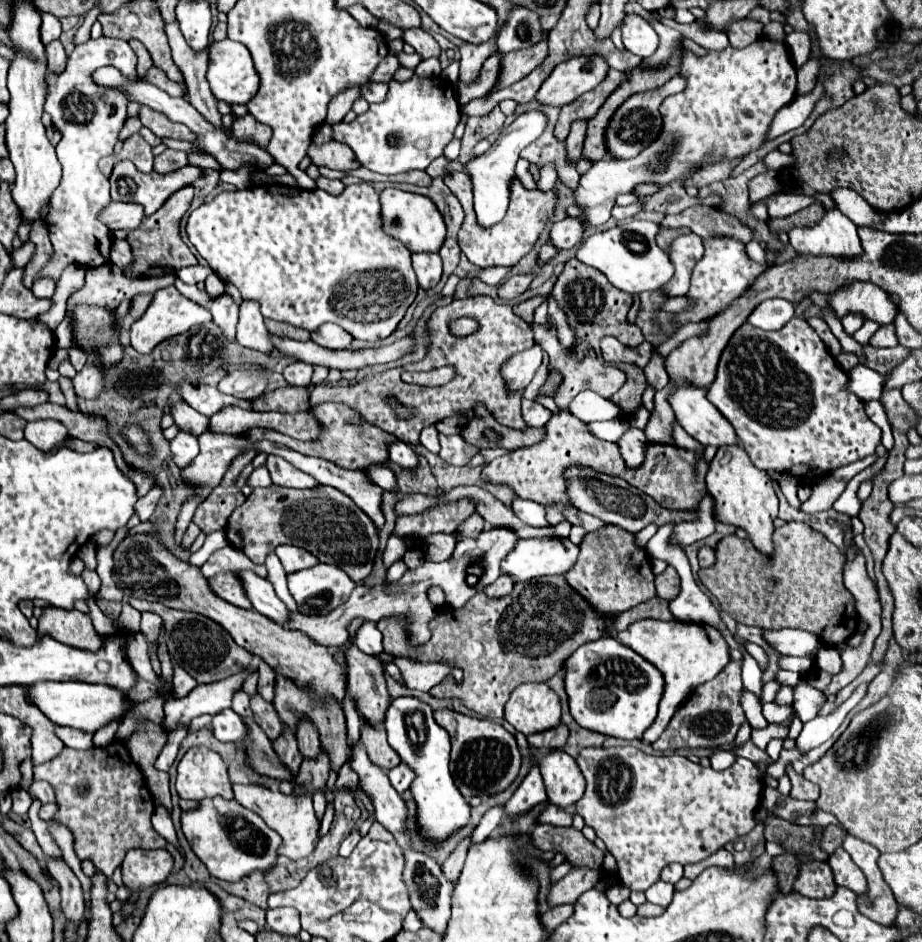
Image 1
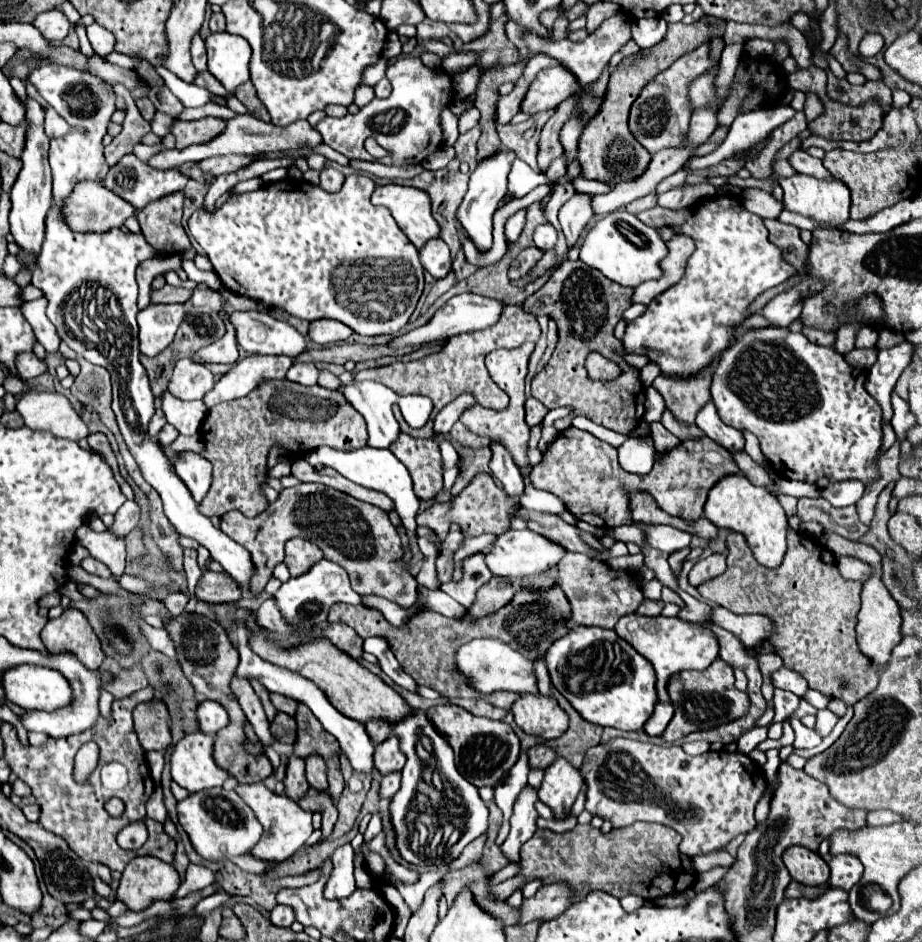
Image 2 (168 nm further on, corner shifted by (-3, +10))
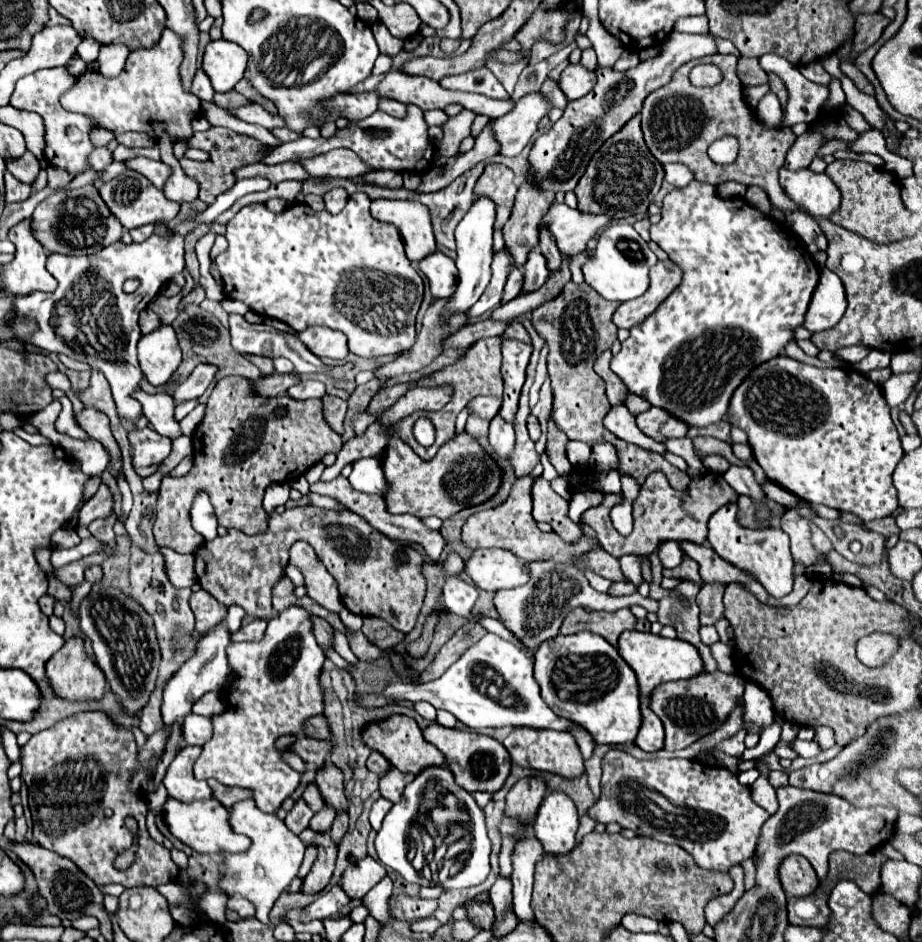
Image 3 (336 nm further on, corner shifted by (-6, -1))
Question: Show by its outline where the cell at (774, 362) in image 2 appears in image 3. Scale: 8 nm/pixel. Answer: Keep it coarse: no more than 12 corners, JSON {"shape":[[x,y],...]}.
{"shape":[[778,355],[732,393],[766,477],[862,521],[900,437],[854,369]]}

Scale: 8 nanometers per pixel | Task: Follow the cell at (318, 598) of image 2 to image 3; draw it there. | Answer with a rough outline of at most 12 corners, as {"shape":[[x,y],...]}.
{"shape":[[310,613],[232,643],[196,779],[274,813],[300,783],[278,735],[324,711]]}

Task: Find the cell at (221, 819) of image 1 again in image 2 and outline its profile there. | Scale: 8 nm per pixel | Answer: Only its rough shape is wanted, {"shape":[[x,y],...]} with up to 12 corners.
{"shape":[[233,790],[177,802],[177,820],[205,860],[247,854],[263,834]]}

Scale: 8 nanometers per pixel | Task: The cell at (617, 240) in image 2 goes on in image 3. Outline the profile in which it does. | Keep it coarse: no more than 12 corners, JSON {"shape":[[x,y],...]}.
{"shape":[[628,223],[598,235],[584,279],[608,301],[648,289],[658,263]]}

